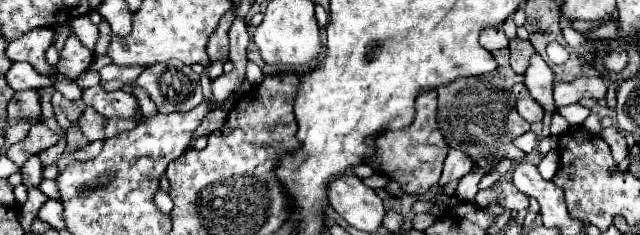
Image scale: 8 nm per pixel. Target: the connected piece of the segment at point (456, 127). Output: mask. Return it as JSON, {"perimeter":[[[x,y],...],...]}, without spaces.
{"perimeter":[[[508,48],[494,50],[492,56],[498,62],[498,68],[492,74],[456,78],[454,82],[438,88],[438,126],[444,140],[452,148],[464,150],[472,162],[482,166],[486,172],[490,172],[494,164],[504,158],[522,160],[526,154],[520,152],[512,140],[530,130],[530,124],[516,114],[516,98],[512,98],[512,86],[522,82],[524,76],[512,72],[508,64]]]}

